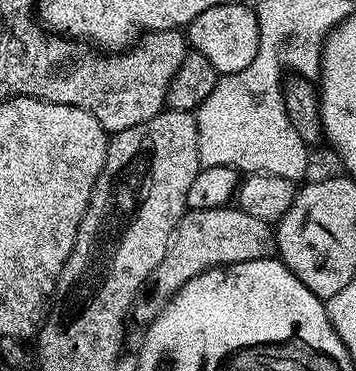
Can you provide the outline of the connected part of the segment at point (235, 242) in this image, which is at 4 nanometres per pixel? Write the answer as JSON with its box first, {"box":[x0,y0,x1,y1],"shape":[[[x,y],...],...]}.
{"box":[130,206,276,326],"shape":[[[238,206],[188,210],[175,227],[175,235],[167,245],[165,258],[161,258],[157,270],[153,270],[139,297],[135,299],[130,319],[136,320],[140,326],[146,326],[159,317],[177,290],[181,290],[181,286],[185,286],[185,282],[197,274],[207,272],[210,268],[222,268],[224,264],[265,260],[274,257],[276,252],[272,225],[261,218],[253,218],[253,214],[245,214]]]}

